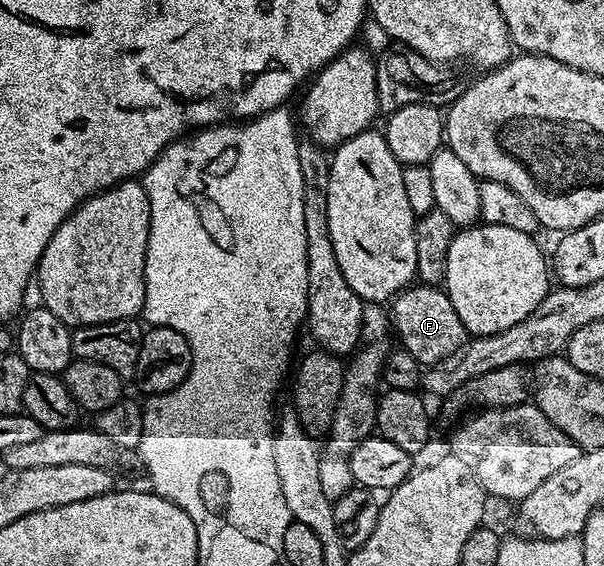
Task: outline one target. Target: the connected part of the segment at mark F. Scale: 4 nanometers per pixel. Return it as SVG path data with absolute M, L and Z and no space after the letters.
M412 284L391 299L389 309L395 334L399 337L398 345L410 352L420 367L433 366L458 355L469 341L465 324L461 324L461 316L457 316L457 308L453 308L446 289L439 286Z

